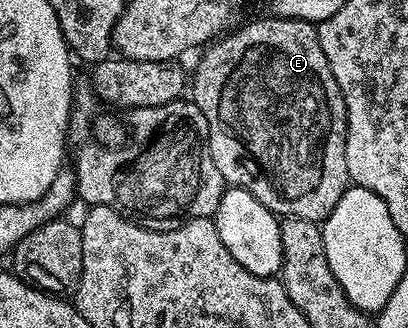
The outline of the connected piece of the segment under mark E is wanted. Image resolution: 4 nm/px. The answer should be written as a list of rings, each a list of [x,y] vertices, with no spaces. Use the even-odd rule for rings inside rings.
[[[271,18],[256,19],[253,23],[238,28],[233,35],[225,34],[211,45],[205,46],[200,56],[200,64],[190,79],[190,99],[198,109],[202,109],[202,117],[206,117],[210,157],[213,158],[214,165],[224,178],[225,184],[243,187],[245,191],[258,197],[258,201],[262,201],[262,205],[266,205],[278,217],[293,215],[311,223],[320,223],[327,219],[334,205],[338,205],[342,193],[350,186],[346,169],[346,133],[348,132],[346,105],[338,89],[338,81],[334,81],[334,73],[330,73],[330,61],[326,61],[326,53],[322,53],[322,45],[318,45],[316,27],[304,19]]]

